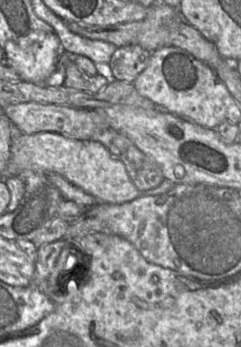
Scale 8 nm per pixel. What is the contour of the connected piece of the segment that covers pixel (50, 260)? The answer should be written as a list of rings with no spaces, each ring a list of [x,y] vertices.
[[[63,239],[44,244],[38,247],[37,250],[37,257],[34,261],[35,266],[35,285],[42,293],[43,291],[51,294],[52,291],[58,290],[58,285],[62,283],[62,280],[64,278],[68,278],[68,281],[70,277],[67,276],[69,273],[73,273],[72,279],[78,278],[80,274],[85,273],[89,267],[90,257],[88,254],[86,254],[78,245],[75,245],[73,243],[69,243],[64,241]]]

